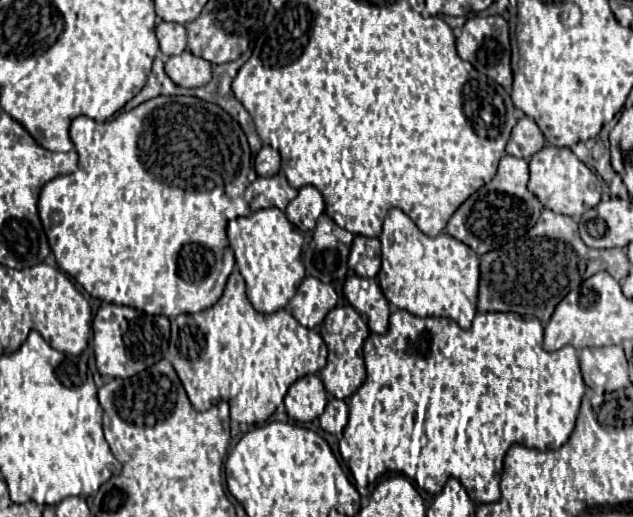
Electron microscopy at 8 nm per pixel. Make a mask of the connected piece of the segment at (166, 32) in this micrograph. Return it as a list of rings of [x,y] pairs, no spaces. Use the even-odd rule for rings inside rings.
[[[160,21],[156,27],[156,37],[160,41],[160,51],[166,57],[180,55],[186,49],[186,29],[184,29],[184,25]]]

